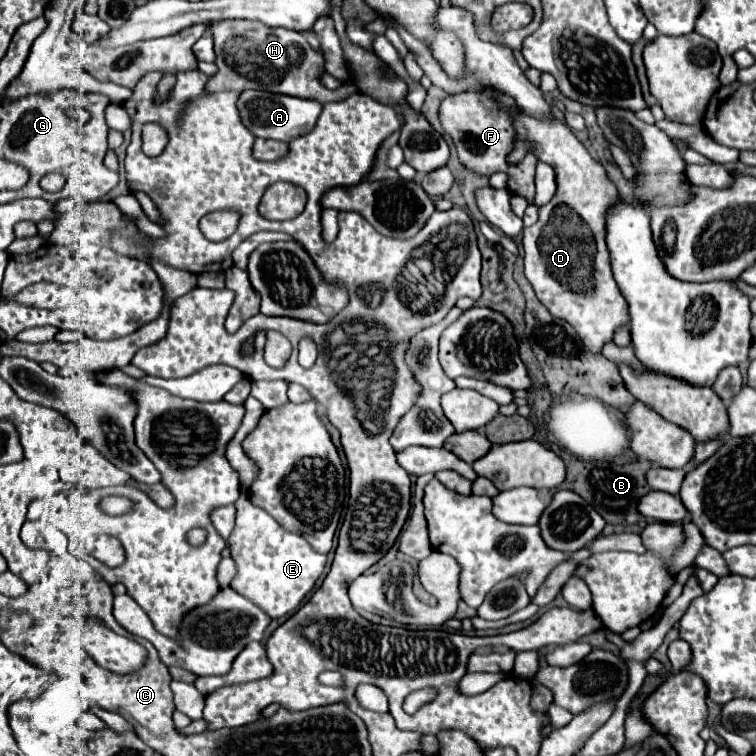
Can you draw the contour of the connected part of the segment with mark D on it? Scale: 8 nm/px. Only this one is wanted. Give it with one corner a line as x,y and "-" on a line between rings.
479,87
477,91
489,93
489,97
499,103
501,111
513,117
515,143
507,163
521,163
531,151
557,173
557,193
547,205
539,207
539,221
523,229
525,277
551,315
571,323
587,351
601,353
603,345
613,339
613,331
619,325
629,323
627,301
613,279
605,245
605,211
617,201
619,193
601,163
589,155
563,121
527,115
513,97
495,91
493,87

